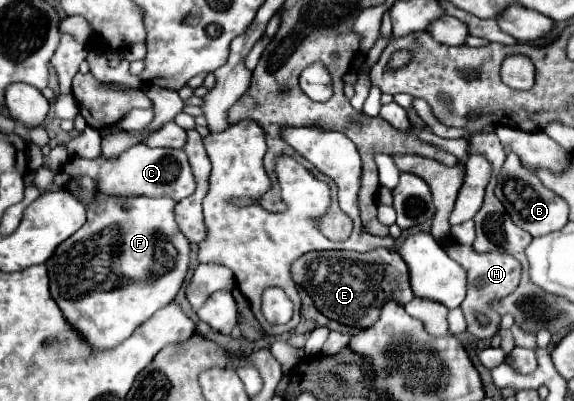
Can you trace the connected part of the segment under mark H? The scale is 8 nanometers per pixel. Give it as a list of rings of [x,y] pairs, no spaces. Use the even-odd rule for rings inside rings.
[[[452,239],[446,241],[446,243],[442,243],[442,247],[444,247],[444,251],[446,251],[456,263],[460,263],[460,265],[466,269],[466,273],[468,273],[468,295],[466,295],[466,299],[464,299],[462,305],[460,305],[460,309],[464,311],[466,323],[468,323],[468,333],[474,335],[476,339],[490,339],[490,337],[494,337],[494,335],[498,333],[498,329],[500,329],[500,315],[492,309],[492,303],[504,299],[506,295],[510,295],[510,293],[516,289],[516,285],[518,285],[518,281],[520,281],[522,265],[518,265],[518,259],[514,259],[514,257],[512,257],[510,253],[506,253],[506,251],[478,253],[478,251],[474,251],[472,245],[464,245],[464,243],[458,243],[458,241],[452,241]],[[476,311],[482,311],[482,313],[490,319],[490,325],[488,325],[486,329],[478,325],[478,321],[476,321],[476,317],[474,317]]]

